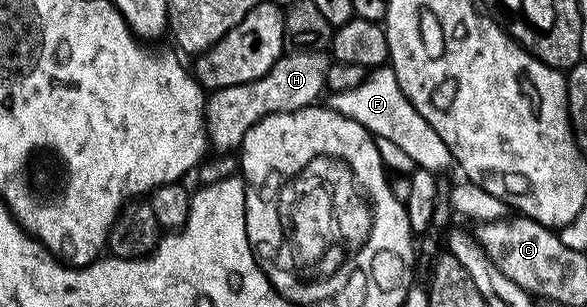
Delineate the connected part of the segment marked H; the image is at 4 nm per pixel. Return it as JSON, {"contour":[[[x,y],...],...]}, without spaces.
{"contour":[[[285,52],[278,58],[277,63],[259,80],[251,80],[247,84],[235,84],[231,88],[219,88],[212,91],[205,99],[205,132],[210,147],[217,150],[236,151],[241,145],[243,136],[259,120],[269,114],[282,114],[288,110],[302,110],[305,106],[312,106],[325,90],[325,73],[330,59],[324,53],[315,52]]]}

